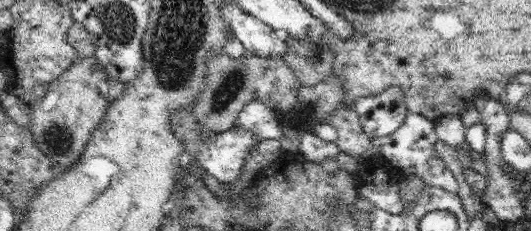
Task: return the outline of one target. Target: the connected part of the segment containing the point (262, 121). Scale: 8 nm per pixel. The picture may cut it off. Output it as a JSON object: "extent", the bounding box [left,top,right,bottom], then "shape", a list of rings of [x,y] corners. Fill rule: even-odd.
{"extent":[234,99,283,144],"shape":[[[252,99],[246,103],[239,112],[234,126],[252,131],[254,144],[266,139],[278,140],[282,136],[283,129],[280,120],[268,105],[262,103],[262,99]]]}

